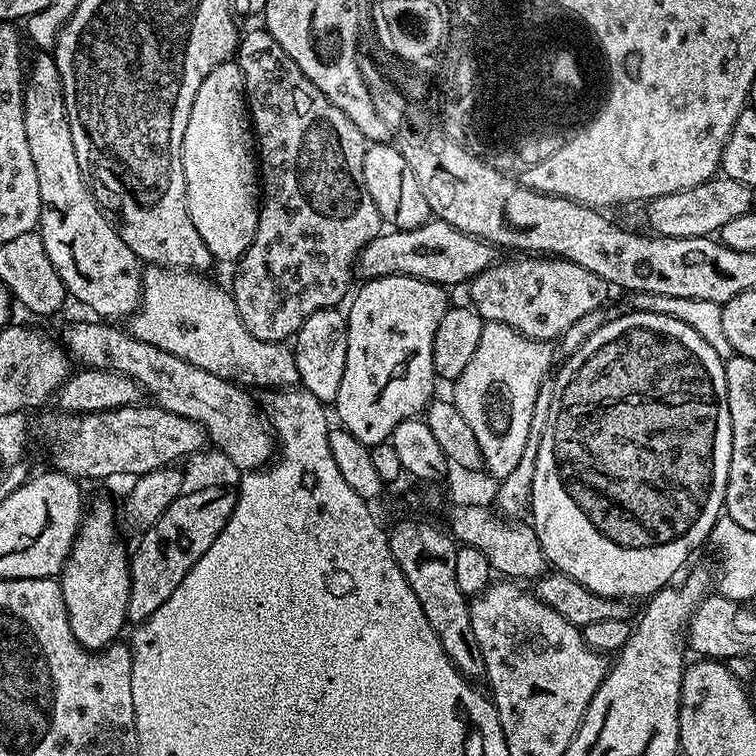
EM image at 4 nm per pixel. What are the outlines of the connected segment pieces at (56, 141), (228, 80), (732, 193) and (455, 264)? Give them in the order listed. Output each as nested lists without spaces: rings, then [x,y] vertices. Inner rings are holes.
[[[40,54],[30,64],[24,85],[24,121],[30,158],[34,158],[34,170],[38,173],[38,231],[50,262],[54,262],[54,270],[58,270],[58,278],[62,278],[69,297],[85,304],[96,315],[93,317],[108,322],[119,321],[119,316],[131,317],[140,306],[142,262],[122,242],[119,227],[92,197],[82,166],[78,166],[62,78],[51,55]]]
[[[234,62],[214,66],[214,70],[206,74],[206,82],[198,86],[198,94],[194,94],[194,106],[190,110],[190,122],[186,122],[182,142],[182,170],[186,174],[188,213],[190,222],[194,222],[194,230],[202,234],[202,242],[206,242],[210,254],[217,261],[239,261],[254,242],[254,234],[258,230],[262,184],[258,179],[258,145],[244,95],[242,70]]]
[[[723,174],[702,182],[690,190],[682,190],[674,194],[659,196],[643,205],[644,220],[651,231],[658,236],[670,238],[694,238],[695,236],[712,236],[719,233],[726,222],[738,218],[738,214],[753,211],[753,189],[742,182],[734,182],[734,178]]]
[[[429,218],[414,230],[381,231],[361,250],[355,271],[361,281],[377,280],[383,276],[413,276],[441,286],[463,285],[473,276],[482,274],[482,270],[496,263],[497,259],[497,245],[474,238],[444,220]]]

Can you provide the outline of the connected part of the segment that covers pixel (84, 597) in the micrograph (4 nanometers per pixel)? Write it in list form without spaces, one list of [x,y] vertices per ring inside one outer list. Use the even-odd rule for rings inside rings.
[[[100,500],[93,508],[91,505],[80,522],[80,531],[72,543],[64,571],[58,577],[70,630],[74,630],[74,638],[78,638],[80,645],[89,652],[99,652],[109,644],[117,643],[119,636],[116,635],[128,620],[132,570],[130,552],[124,549],[119,531],[118,512],[112,509],[110,501]]]

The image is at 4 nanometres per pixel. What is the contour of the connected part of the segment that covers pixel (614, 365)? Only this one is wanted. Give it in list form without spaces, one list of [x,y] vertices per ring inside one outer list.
[[[628,312],[613,320],[612,317],[605,319],[603,326],[581,342],[567,359],[560,373],[559,368],[555,373],[556,381],[550,385],[552,405],[548,407],[548,415],[543,421],[544,433],[535,445],[538,458],[534,466],[530,523],[538,534],[544,556],[555,571],[574,578],[574,582],[599,596],[623,598],[629,602],[635,601],[635,596],[651,598],[661,588],[673,583],[672,575],[687,562],[688,555],[703,540],[705,543],[711,537],[714,522],[722,514],[732,449],[724,360],[698,329],[664,312]]]

